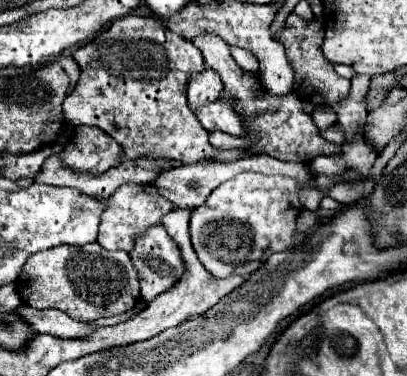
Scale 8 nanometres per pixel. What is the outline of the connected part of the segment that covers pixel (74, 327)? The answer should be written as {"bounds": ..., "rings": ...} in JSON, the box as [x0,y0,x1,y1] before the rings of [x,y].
{"bounds":[16,303,96,337],"rings":[[[24,303],[16,309],[16,315],[24,317],[34,333],[48,333],[54,337],[86,337],[96,329],[90,323],[72,321],[72,317],[64,315],[58,309],[34,309]]]}

